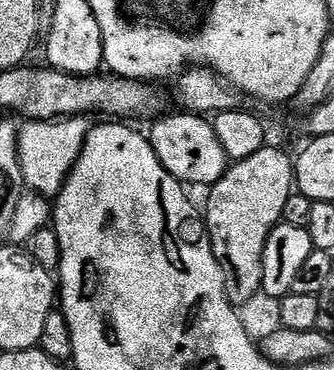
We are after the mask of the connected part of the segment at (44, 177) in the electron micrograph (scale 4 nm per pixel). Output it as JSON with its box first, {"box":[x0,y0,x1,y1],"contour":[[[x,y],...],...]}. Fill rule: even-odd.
{"box":[18,117,92,197],"contour":[[[86,117],[69,119],[35,119],[26,121],[18,129],[18,160],[22,170],[23,184],[33,194],[56,197],[62,191],[92,123]]]}

